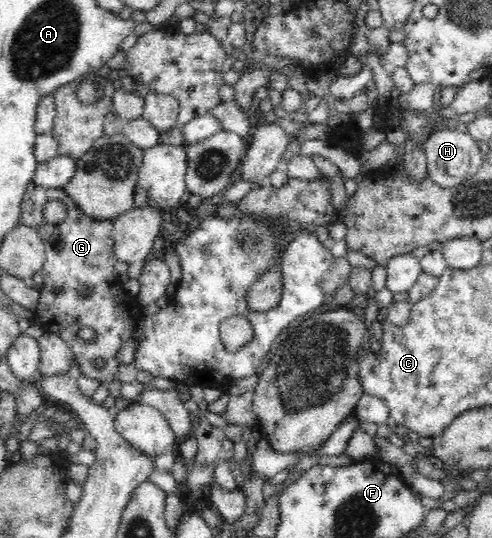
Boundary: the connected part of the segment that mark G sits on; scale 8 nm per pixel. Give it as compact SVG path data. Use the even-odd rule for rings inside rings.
M33 180L26 185L26 193L22 199L22 215L20 215L20 223L35 229L40 237L44 250L46 250L46 264L42 269L41 275L44 278L44 287L40 289L40 299L38 301L38 309L35 315L40 321L40 327L43 331L57 334L73 352L74 362L78 363L80 373L86 377L91 377L102 382L111 382L116 378L118 373L118 359L116 355L124 342L131 339L132 333L137 329L138 324L142 320L142 308L137 306L133 299L124 289L124 284L120 281L120 275L116 273L114 266L117 258L114 254L114 238L111 236L113 232L113 222L111 220L96 221L91 217L83 215L78 205L74 203L66 195L63 188L46 188L36 185ZM48 201L61 201L67 207L67 216L58 227L48 224L44 220L44 205ZM93 288L92 296L80 296L82 289ZM83 328L94 328L98 337L95 343L86 344L82 339L78 338L78 332ZM95 359L104 359L105 366L98 368L92 362Z

